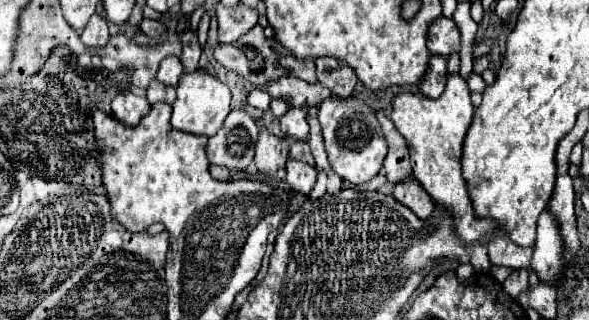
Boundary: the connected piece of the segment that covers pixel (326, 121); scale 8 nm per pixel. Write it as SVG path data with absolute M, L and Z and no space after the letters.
M354 97L326 99L318 107L318 119L322 125L328 161L336 175L340 175L348 183L360 185L370 181L382 169L382 161L388 149L386 149L386 141L382 139L380 123L368 105L364 105Z

